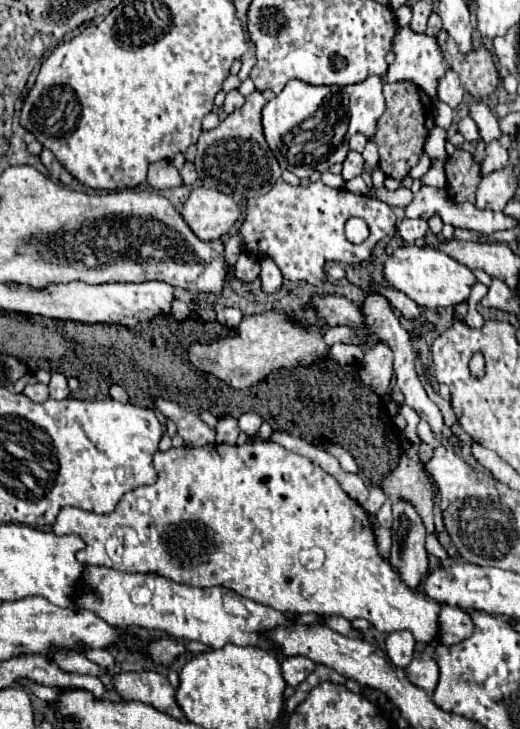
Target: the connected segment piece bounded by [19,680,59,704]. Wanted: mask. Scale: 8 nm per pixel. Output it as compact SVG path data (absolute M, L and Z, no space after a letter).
M19 680L19 682L25 684L25 686L29 686L31 692L33 692L37 698L41 698L41 700L45 700L45 702L49 702L49 704L57 704L57 702L59 702L57 690L53 690L53 688L49 688L49 686L41 686L41 684L31 684L31 682L27 682L27 680Z

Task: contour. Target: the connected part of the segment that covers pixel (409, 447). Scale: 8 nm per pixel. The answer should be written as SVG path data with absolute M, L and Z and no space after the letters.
M399 392L385 396L385 400L391 400L391 398L401 404L401 414L403 414L403 418L407 420L407 426L405 426L405 430L403 430L403 434L401 434L405 454L401 456L397 468L395 468L389 476L385 476L385 478L381 480L379 488L381 488L383 494L385 494L387 498L391 498L391 500L397 500L397 498L407 498L407 500L411 500L413 506L421 512L421 518L423 518L423 524L425 524L427 532L433 532L433 484L431 484L431 480L429 480L429 476L427 476L427 472L425 472L425 466L423 466L421 460L419 460L419 444L421 444L421 438L419 438L419 434L417 434L419 414L417 414L411 406L407 406L407 404L403 402L403 396L401 396Z

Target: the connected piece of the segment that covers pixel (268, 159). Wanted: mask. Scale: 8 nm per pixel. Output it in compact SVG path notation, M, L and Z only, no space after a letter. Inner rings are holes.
M253 92L245 98L243 108L229 114L217 128L201 132L195 166L205 188L215 188L237 200L247 200L251 196L267 194L281 178L281 168L271 154L261 128L261 108L265 104L267 100L261 92Z

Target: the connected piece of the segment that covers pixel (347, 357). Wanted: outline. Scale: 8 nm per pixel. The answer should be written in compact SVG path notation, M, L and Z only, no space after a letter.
M333 344L329 348L328 357L339 364L351 364L363 358L363 350L353 344Z

